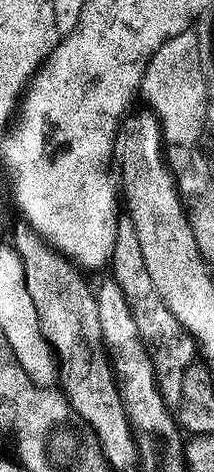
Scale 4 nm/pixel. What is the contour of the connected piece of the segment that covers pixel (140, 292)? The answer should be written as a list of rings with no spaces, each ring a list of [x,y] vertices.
[[[128,217],[120,218],[117,225],[117,241],[113,245],[109,271],[117,285],[121,285],[121,293],[125,293],[129,309],[133,309],[133,321],[137,321],[137,333],[141,333],[143,343],[153,361],[161,397],[168,407],[178,408],[181,401],[181,383],[185,381],[185,373],[197,359],[197,344],[193,336],[183,328],[181,321],[177,321],[177,317],[167,308],[165,301],[161,301],[157,289],[153,289],[149,269],[145,269],[145,257],[141,257],[137,229],[133,229],[133,221]]]

